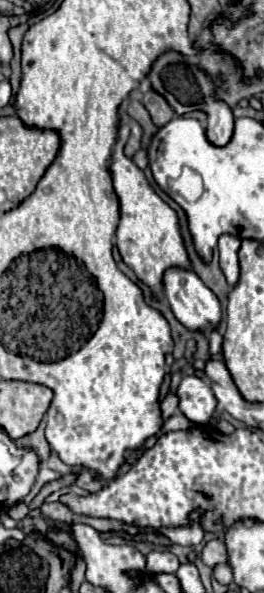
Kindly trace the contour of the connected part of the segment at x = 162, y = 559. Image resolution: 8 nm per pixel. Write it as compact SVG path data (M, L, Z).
M149 553L147 555L149 573L175 573L177 569L179 569L179 561L171 553Z

